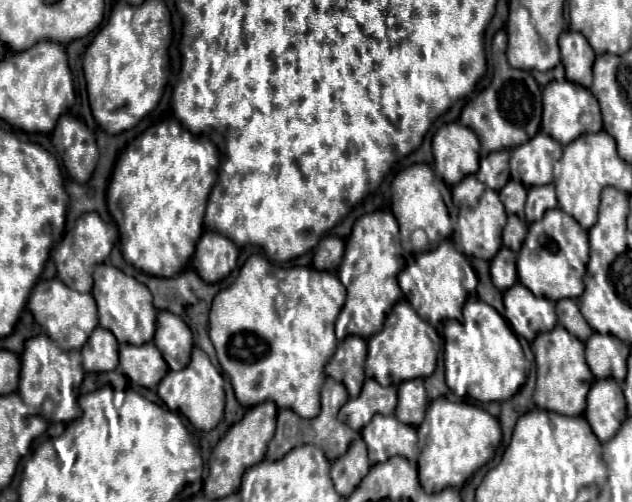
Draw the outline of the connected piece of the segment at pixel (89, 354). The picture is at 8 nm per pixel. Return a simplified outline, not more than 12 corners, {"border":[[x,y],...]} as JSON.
{"border":[[97,326],[81,348],[85,372],[117,366],[117,340]]}

